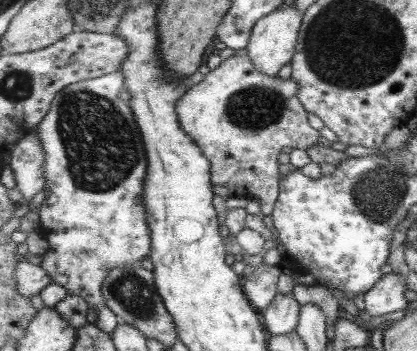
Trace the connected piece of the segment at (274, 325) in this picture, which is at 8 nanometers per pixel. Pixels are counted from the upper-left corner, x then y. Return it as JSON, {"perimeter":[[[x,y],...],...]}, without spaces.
{"perimeter":[[[278,292],[270,307],[261,312],[269,335],[284,335],[296,330],[301,320],[302,307],[293,296]]]}

